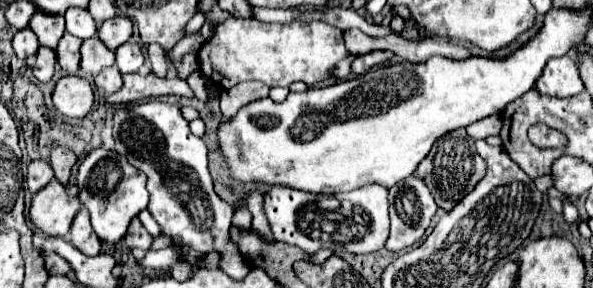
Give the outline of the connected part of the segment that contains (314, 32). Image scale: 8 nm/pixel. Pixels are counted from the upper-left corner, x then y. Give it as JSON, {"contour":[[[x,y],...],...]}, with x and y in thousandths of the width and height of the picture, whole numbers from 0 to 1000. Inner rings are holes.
{"contour":[[[383,63],[369,83],[352,139],[352,160],[346,153],[336,174],[339,250],[379,313],[413,278],[440,278],[454,306],[491,299],[504,278],[524,299],[558,271],[562,229],[582,194],[585,167],[578,153],[578,111],[548,76],[447,83],[437,69],[403,63]],[[346,174],[352,174],[352,188]],[[346,208],[352,208],[352,236],[346,236]]]}

